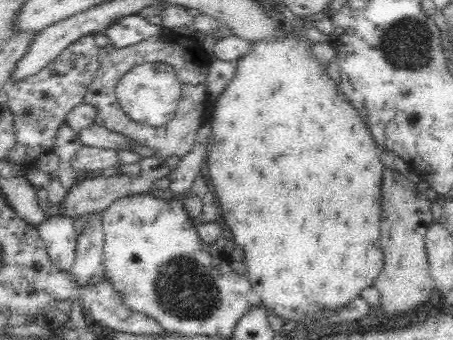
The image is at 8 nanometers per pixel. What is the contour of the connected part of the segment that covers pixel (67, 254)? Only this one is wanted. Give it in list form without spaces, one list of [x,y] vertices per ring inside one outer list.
[[[60,214],[45,218],[36,228],[53,265],[62,272],[73,269],[77,250],[74,220]]]

